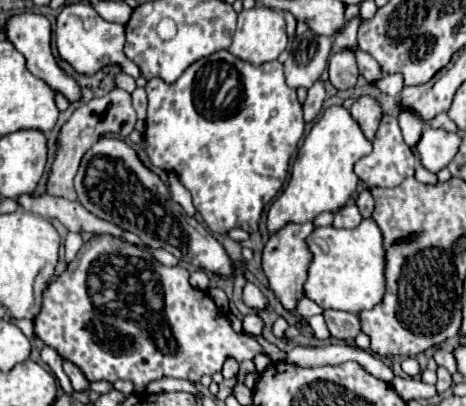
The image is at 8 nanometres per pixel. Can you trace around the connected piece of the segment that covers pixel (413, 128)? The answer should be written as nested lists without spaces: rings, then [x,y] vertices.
[[[398,102],[398,122],[400,122],[400,130],[402,130],[406,144],[410,146],[410,150],[414,150],[416,140],[420,140],[420,136],[422,136],[424,122],[410,108],[400,108],[400,102]]]

